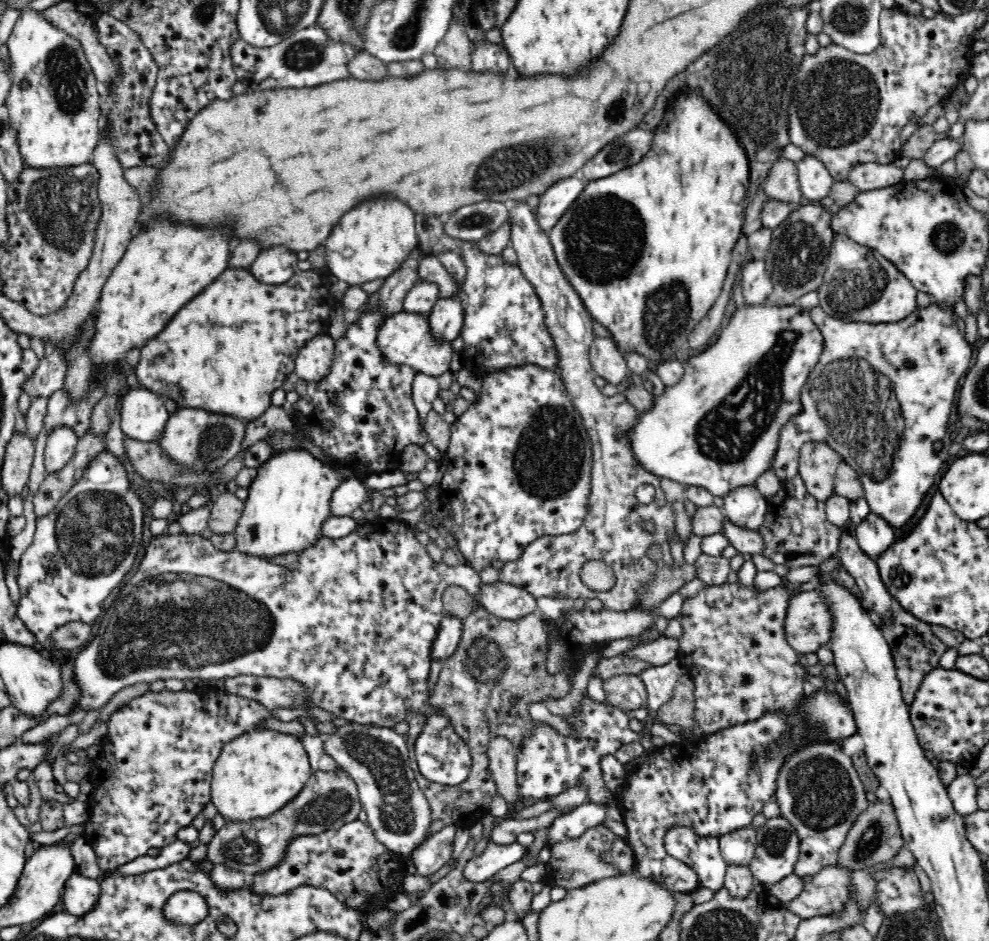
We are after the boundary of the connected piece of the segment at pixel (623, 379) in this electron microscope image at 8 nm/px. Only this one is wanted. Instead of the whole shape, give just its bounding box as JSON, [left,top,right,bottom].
[588,337,629,387]

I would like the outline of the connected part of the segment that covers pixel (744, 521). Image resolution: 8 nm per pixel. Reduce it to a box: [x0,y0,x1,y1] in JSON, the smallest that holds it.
[722,483,767,532]

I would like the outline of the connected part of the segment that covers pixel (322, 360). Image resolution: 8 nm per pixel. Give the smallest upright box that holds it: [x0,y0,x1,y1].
[293,331,334,380]

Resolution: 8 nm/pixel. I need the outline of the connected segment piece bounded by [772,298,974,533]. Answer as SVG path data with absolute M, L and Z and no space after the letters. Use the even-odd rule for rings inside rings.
M936 299L930 300L930 303L926 307L916 306L916 308L902 320L891 323L870 323L870 322L850 322L844 320L838 320L833 316L828 316L822 306L816 305L809 308L810 316L812 320L818 325L822 335L824 336L824 352L818 361L818 364L813 368L812 372L807 376L805 387L802 388L800 394L800 412L795 416L792 416L780 432L780 438L778 438L778 448L774 452L774 460L772 460L773 470L778 475L780 480L788 480L792 478L796 473L799 473L799 453L803 444L808 441L816 441L819 443L826 443L835 451L838 455L842 456L842 461L848 464L856 473L858 473L859 479L863 484L865 492L865 499L871 508L871 511L882 516L882 519L886 520L897 533L901 533L904 529L907 529L913 521L919 516L920 512L924 509L928 497L932 494L932 490L936 485L936 476L940 474L940 470L944 468L944 462L947 457L947 451L954 439L954 432L948 432L948 421L950 416L955 412L957 403L957 392L961 385L962 378L966 374L966 370L970 366L970 358L973 356L973 345L968 343L966 339L966 322L964 317L960 316L952 305L942 305L938 303ZM907 360L913 362L913 367L908 369L904 366ZM936 442L941 442L942 448L936 450Z

